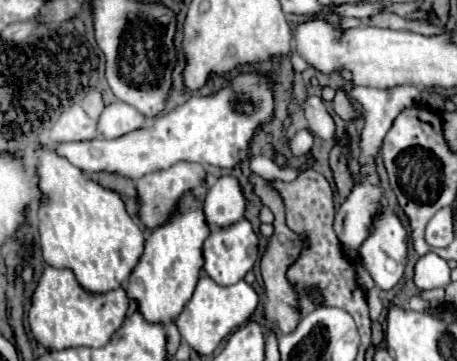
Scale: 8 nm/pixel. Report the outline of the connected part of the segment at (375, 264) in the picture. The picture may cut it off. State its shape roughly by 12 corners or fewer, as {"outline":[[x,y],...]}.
{"outline":[[388,204],[358,250],[380,290],[402,280],[408,230]]}

